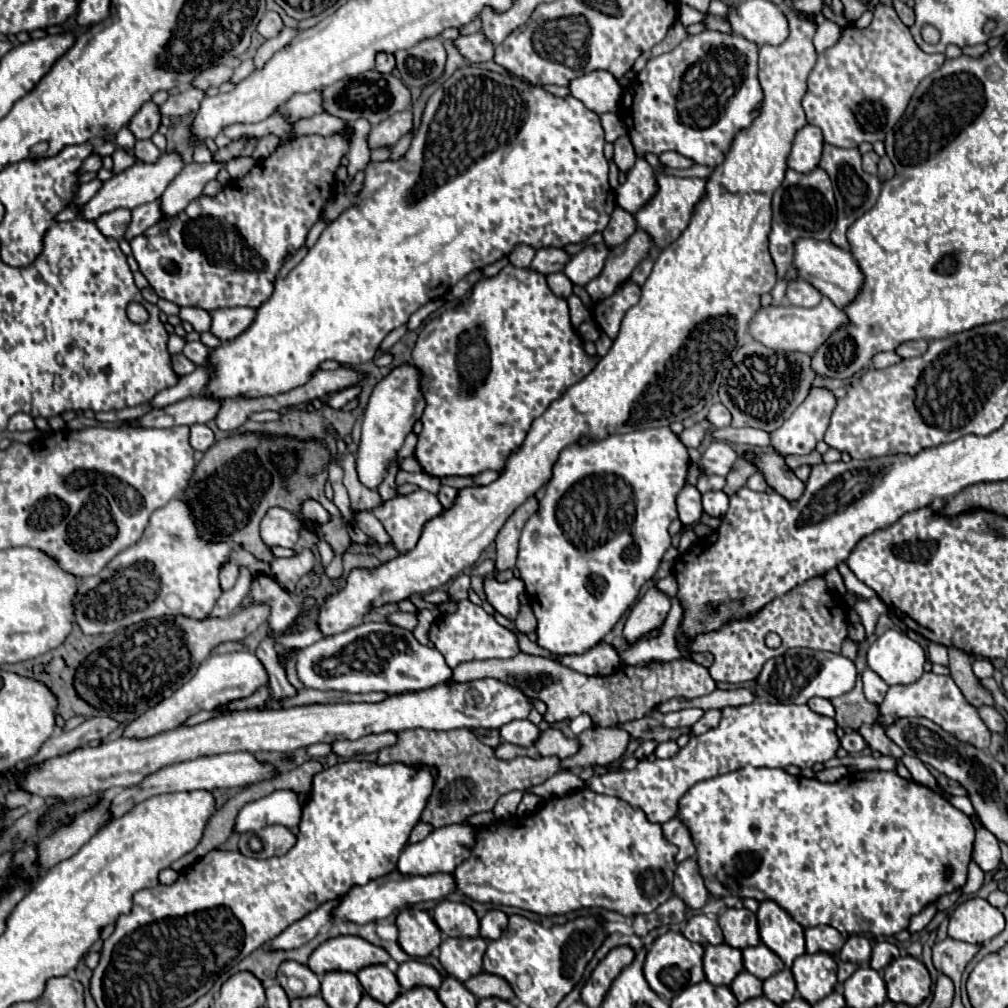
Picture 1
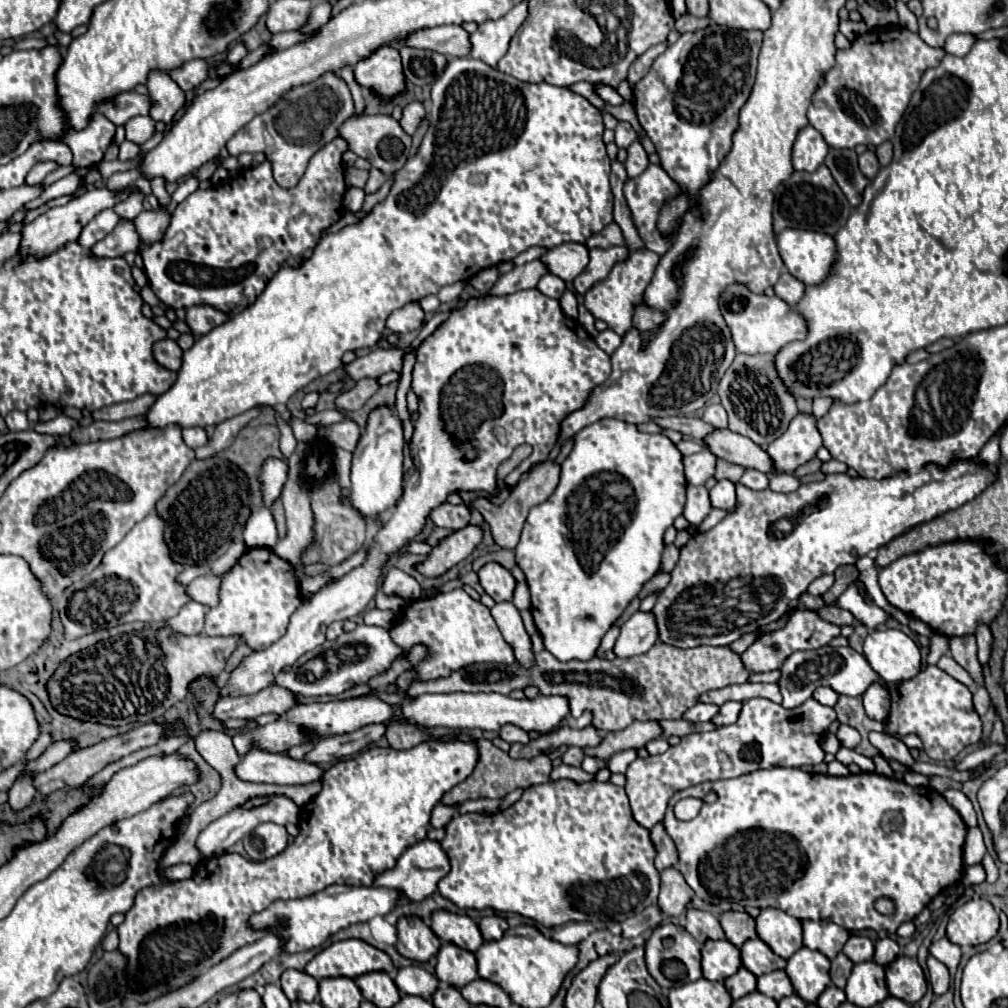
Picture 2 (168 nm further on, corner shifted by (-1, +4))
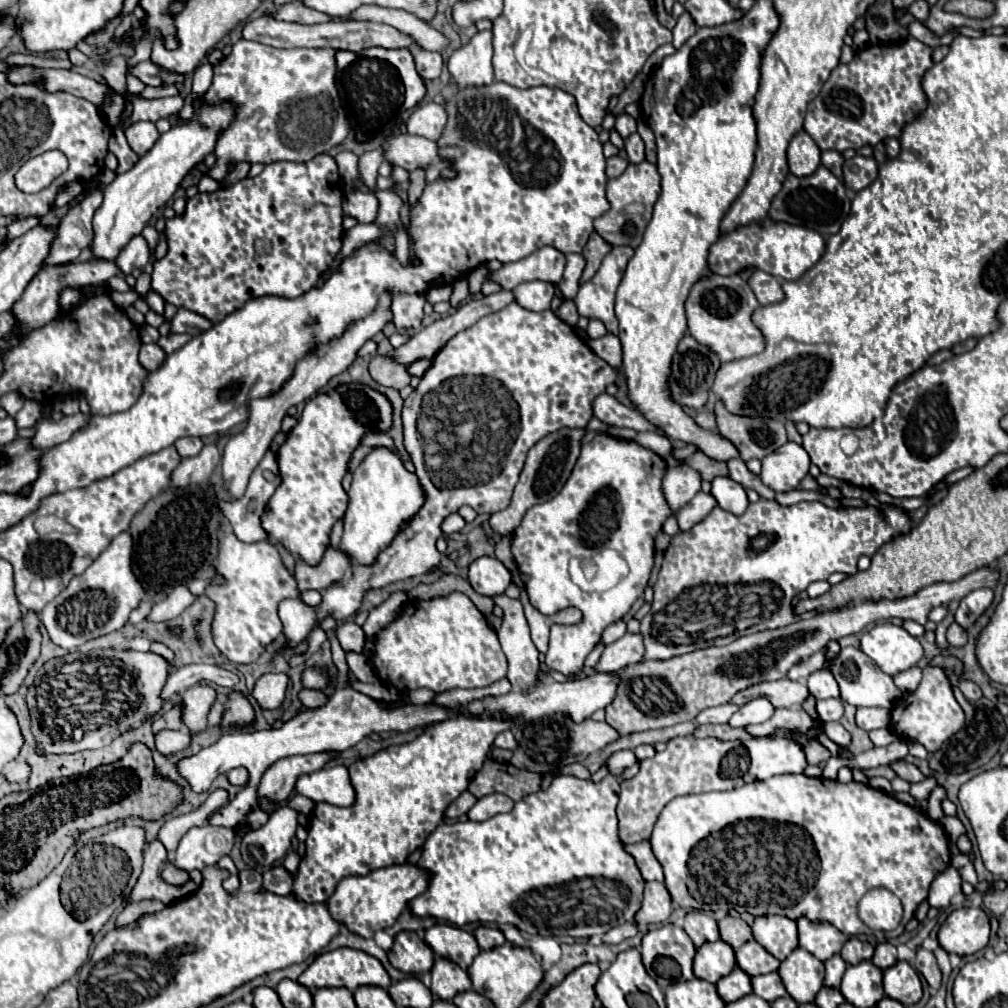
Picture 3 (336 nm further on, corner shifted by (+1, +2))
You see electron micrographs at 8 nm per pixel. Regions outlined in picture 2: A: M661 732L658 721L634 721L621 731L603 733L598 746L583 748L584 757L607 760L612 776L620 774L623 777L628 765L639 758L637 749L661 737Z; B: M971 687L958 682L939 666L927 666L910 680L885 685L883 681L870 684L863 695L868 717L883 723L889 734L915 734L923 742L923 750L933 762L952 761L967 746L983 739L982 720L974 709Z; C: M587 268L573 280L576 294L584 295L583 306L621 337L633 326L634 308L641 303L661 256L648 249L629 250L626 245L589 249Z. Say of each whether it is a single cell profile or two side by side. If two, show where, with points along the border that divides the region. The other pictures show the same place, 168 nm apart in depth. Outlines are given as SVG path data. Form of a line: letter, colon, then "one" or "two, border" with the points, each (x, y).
A: two, border (636, 749), (629, 748), (617, 751), (608, 760)
B: two, border (886, 686), (890, 706), (883, 722)
C: two, border (631, 251), (625, 259), (618, 261), (607, 275), (598, 281), (585, 295)

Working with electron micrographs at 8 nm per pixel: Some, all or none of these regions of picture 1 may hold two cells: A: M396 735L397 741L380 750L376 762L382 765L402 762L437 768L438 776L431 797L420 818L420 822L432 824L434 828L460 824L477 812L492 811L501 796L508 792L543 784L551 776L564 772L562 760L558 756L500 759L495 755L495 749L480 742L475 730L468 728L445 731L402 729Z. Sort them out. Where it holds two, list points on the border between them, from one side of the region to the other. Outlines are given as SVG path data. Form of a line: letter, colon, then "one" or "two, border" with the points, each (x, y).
A: one

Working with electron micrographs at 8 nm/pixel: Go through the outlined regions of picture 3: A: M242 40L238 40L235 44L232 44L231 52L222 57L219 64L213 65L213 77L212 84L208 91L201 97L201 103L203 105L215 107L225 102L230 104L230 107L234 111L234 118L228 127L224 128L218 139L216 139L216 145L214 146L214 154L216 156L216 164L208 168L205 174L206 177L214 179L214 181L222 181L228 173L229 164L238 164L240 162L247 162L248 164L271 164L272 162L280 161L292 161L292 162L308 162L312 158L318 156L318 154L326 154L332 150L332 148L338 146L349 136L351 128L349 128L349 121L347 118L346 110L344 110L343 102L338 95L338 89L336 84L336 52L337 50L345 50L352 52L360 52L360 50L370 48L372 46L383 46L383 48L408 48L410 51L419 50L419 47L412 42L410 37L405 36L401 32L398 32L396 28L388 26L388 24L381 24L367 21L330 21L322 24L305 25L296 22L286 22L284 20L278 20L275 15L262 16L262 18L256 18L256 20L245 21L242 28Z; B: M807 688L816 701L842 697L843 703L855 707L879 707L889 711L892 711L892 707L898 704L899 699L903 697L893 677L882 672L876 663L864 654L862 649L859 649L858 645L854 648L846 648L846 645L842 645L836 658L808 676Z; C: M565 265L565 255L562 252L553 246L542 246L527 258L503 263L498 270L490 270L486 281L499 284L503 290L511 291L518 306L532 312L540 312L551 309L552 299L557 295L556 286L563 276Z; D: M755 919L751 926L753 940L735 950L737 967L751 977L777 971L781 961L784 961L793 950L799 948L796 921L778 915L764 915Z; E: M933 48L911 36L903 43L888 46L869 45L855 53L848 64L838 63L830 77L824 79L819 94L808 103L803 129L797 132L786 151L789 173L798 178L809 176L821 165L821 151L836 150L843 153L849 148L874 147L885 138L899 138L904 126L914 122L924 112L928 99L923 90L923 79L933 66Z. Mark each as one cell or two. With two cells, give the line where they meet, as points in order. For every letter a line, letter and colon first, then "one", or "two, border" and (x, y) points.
A: two, border (242, 39), (259, 41), (281, 48), (331, 46), (336, 51)
B: two, border (827, 665), (837, 682), (839, 696)
C: two, border (555, 286), (549, 281), (523, 281), (511, 291)
D: two, border (753, 939), (767, 950), (780, 961)
E: two, border (802, 129), (812, 139), (821, 150)

